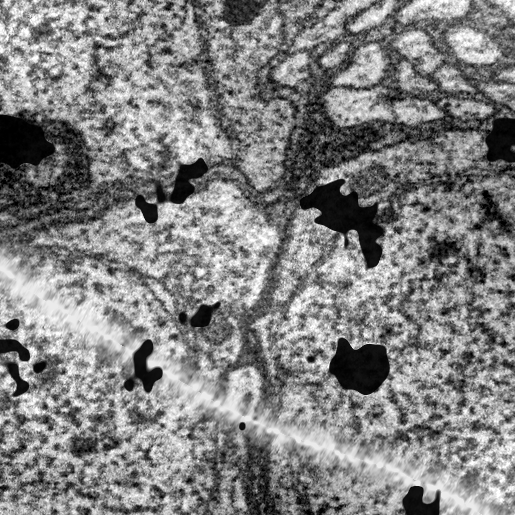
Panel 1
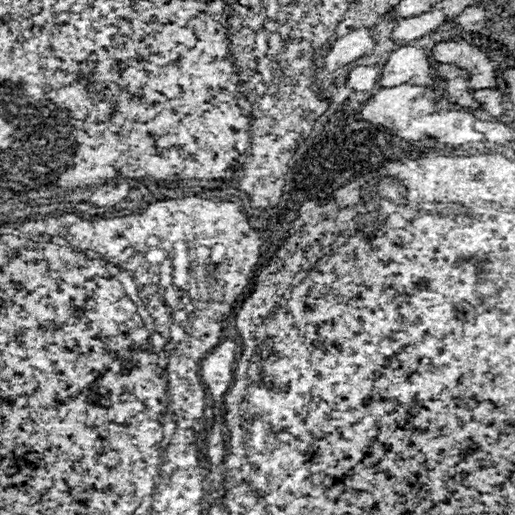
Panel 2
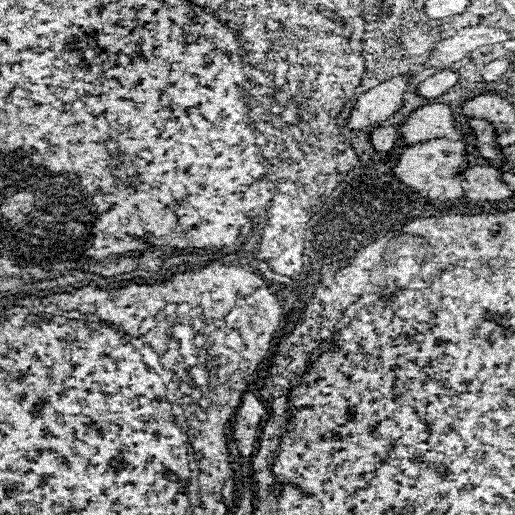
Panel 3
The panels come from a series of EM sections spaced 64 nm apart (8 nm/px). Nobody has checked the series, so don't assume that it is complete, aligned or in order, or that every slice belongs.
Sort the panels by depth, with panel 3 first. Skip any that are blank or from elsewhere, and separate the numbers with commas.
3, 2, 1

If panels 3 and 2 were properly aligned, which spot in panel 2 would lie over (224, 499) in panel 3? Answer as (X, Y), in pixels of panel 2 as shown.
(198, 435)

